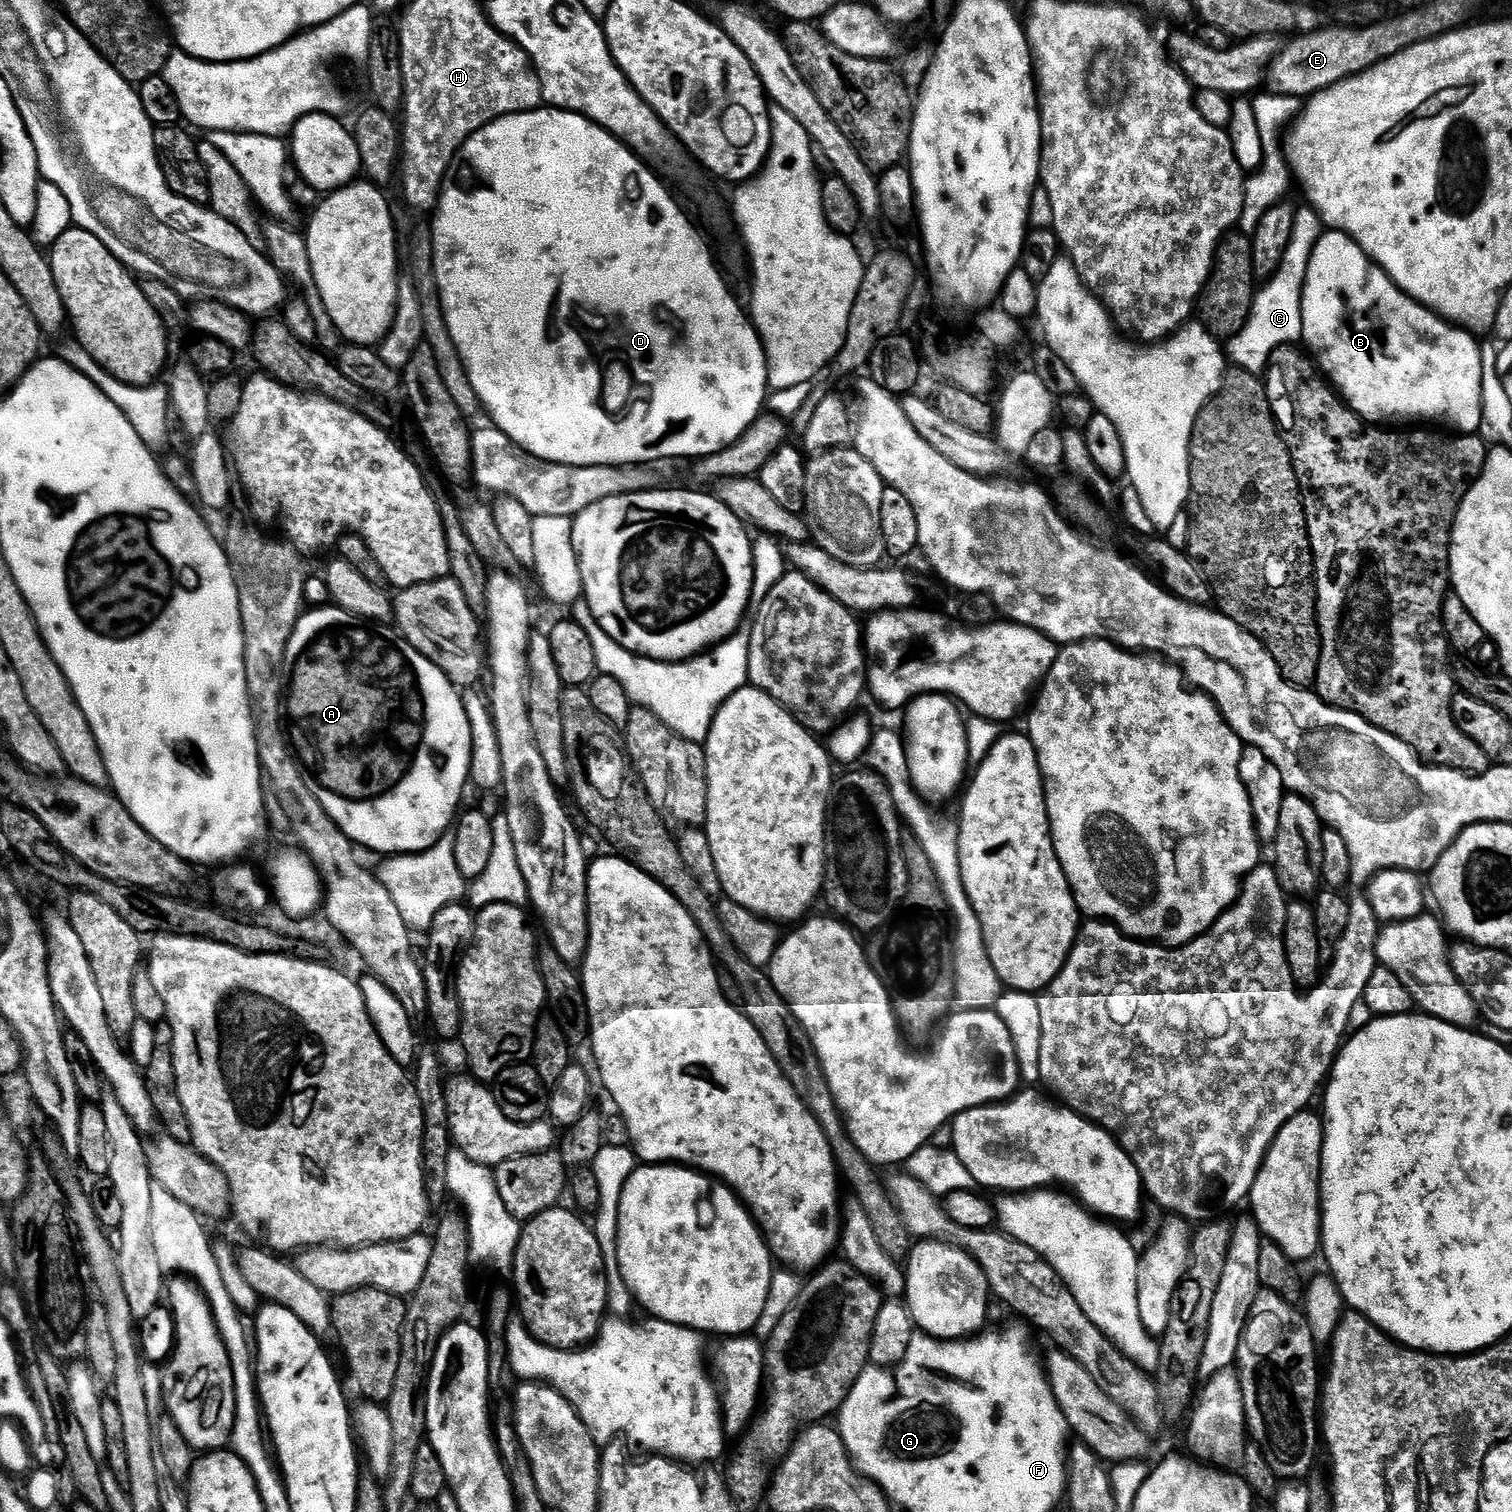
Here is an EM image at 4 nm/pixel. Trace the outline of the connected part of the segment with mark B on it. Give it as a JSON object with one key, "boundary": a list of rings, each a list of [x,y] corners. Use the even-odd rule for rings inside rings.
{"boundary":[[[1328,230],[1321,235],[1314,246],[1310,266],[1306,270],[1304,283],[1304,297],[1302,298],[1302,344],[1312,351],[1311,359],[1329,376],[1331,387],[1335,388],[1349,408],[1358,413],[1365,422],[1388,422],[1384,420],[1437,420],[1440,424],[1449,424],[1449,429],[1460,434],[1479,433],[1480,423],[1484,417],[1484,353],[1482,344],[1473,333],[1461,328],[1445,317],[1435,313],[1426,305],[1418,303],[1411,296],[1406,295],[1387,276],[1372,259],[1351,240],[1345,232]]]}

